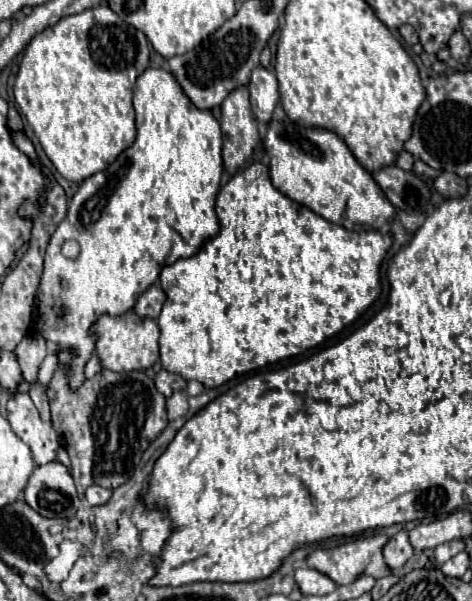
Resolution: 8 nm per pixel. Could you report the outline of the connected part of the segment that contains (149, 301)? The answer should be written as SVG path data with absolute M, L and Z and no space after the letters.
M154 283L154 285L138 299L134 311L138 311L138 315L142 315L142 317L158 319L164 303L166 303L166 293L164 293L164 289L162 289L158 283Z

